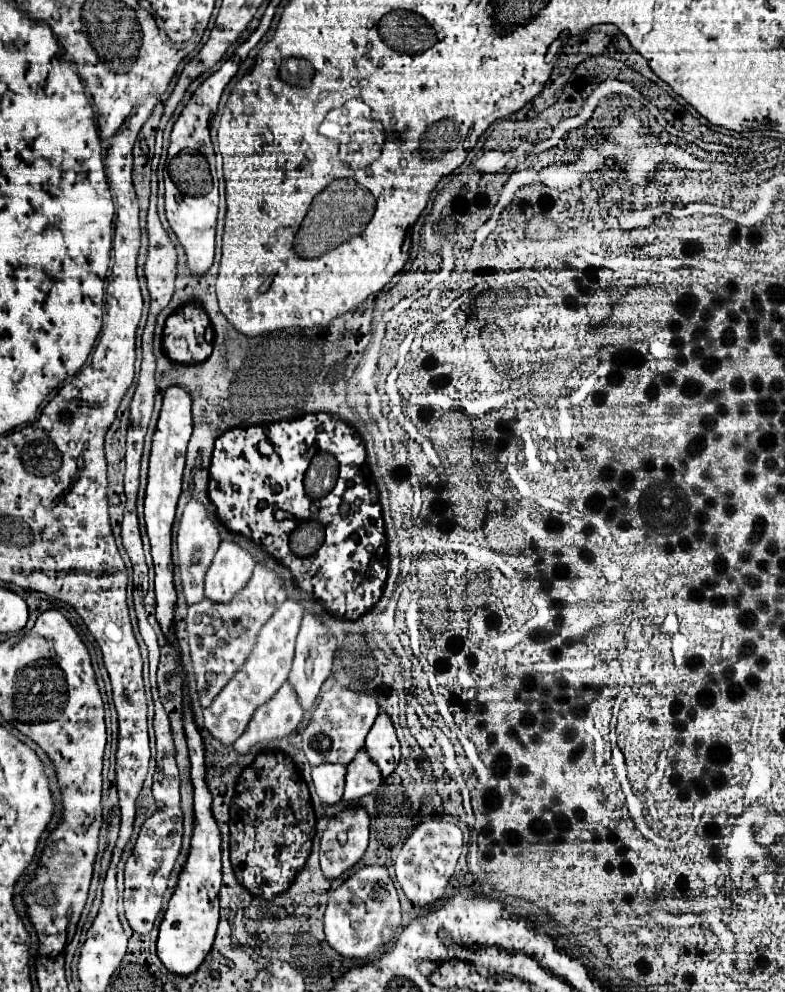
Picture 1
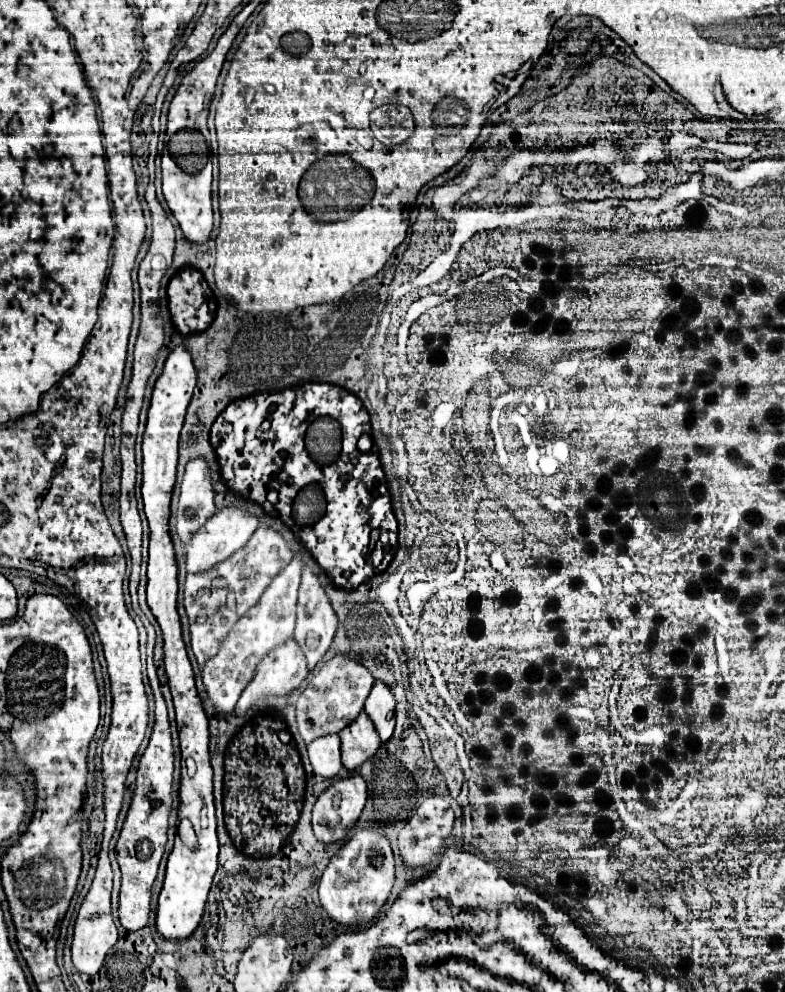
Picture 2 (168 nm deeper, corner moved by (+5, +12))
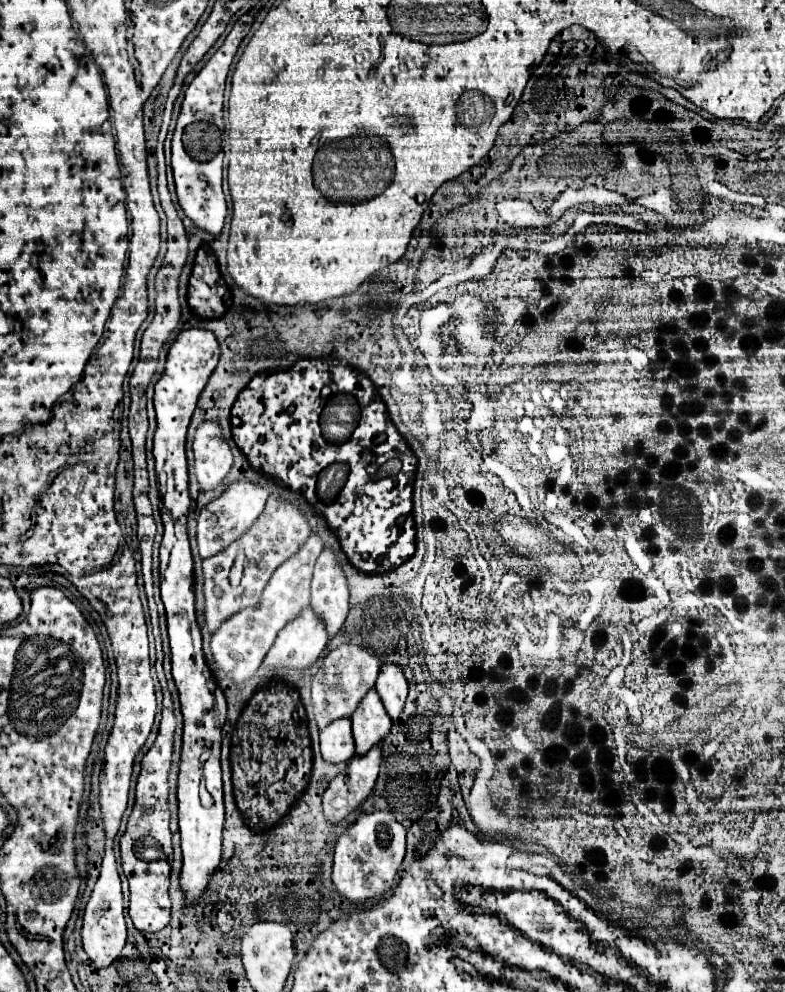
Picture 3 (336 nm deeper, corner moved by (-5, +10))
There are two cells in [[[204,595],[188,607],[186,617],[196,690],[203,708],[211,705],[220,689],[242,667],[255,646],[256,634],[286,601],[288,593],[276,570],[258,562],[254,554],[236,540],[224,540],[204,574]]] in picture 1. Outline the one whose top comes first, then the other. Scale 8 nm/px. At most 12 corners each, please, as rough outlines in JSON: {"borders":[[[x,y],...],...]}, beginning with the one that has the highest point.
{"borders":[[[221,541],[204,574],[204,595],[228,602],[258,560]],[[257,562],[228,602],[202,597],[186,617],[203,708],[242,667],[287,599]]]}

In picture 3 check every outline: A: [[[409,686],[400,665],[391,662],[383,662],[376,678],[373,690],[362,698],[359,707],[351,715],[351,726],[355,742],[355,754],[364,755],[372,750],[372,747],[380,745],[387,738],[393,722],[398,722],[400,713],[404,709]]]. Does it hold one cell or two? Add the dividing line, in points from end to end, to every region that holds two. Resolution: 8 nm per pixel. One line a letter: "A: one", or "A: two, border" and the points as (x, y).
A: two, border (374, 687), (385, 711), (393, 721)

